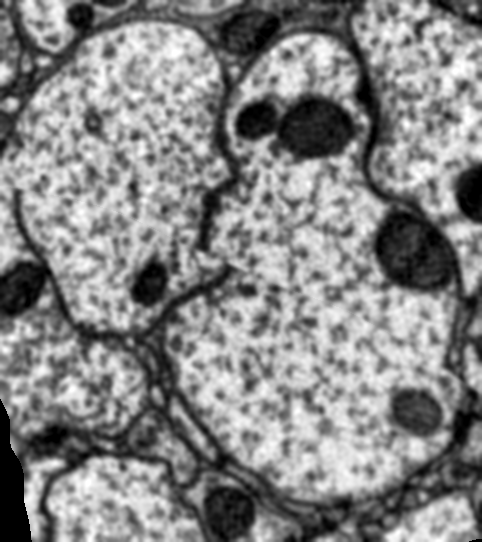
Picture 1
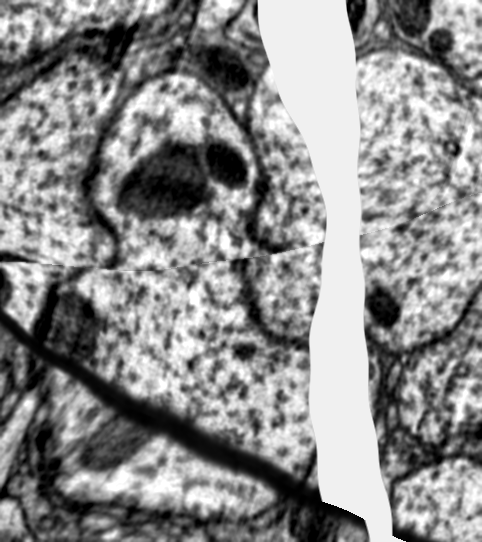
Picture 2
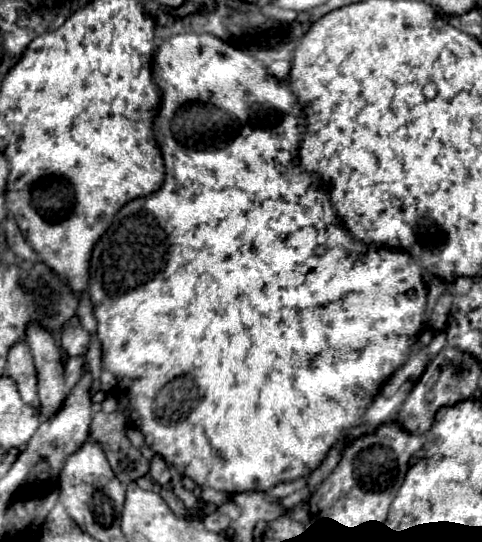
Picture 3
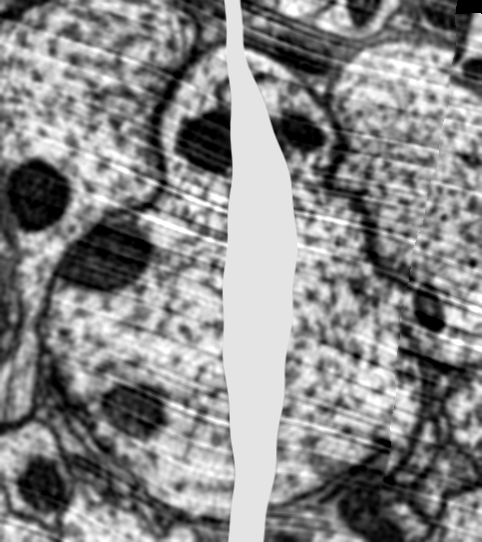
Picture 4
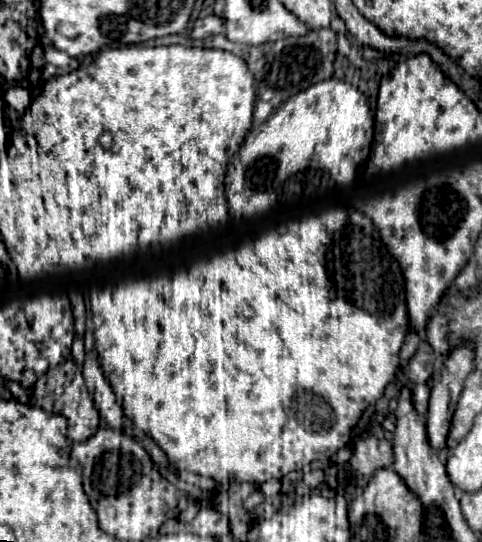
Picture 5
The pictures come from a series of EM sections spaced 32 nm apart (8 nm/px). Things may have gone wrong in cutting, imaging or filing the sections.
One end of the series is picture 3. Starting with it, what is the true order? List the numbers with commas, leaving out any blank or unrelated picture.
3, 5, 1, 2, 4

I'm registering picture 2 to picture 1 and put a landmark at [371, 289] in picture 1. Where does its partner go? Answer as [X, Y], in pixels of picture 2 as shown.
[104, 367]

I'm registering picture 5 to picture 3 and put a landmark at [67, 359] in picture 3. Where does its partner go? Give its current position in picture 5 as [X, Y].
[426, 388]

